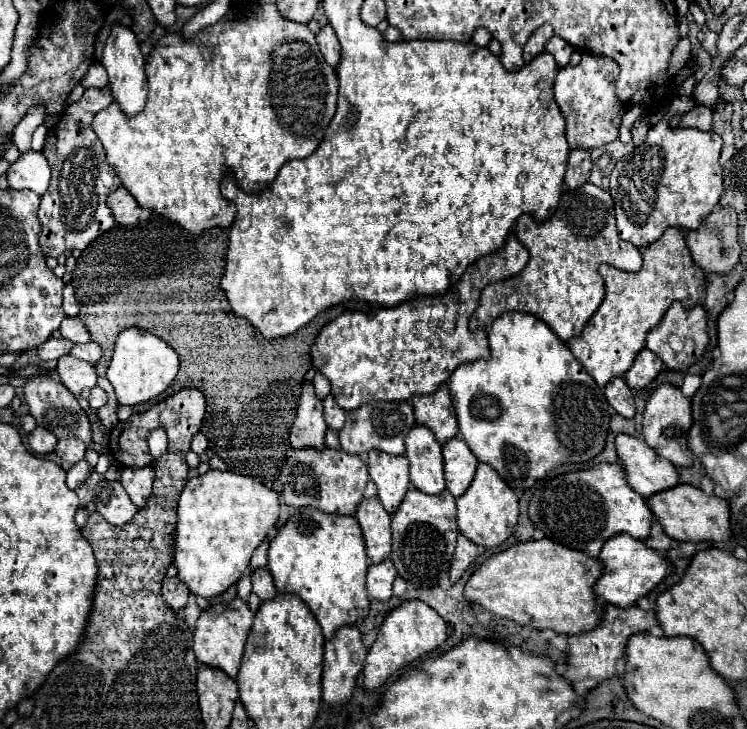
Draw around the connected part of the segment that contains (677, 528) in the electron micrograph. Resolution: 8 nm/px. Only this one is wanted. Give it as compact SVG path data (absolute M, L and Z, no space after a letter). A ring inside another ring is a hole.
M677 485L673 489L661 491L647 499L653 515L663 525L665 533L675 541L729 541L731 525L729 525L729 503L717 495L707 495L693 485Z

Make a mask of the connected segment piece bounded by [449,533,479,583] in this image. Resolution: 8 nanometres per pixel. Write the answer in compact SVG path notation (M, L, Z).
M459 533L459 537L457 537L457 549L455 549L451 571L449 571L451 583L457 583L477 557L479 557L479 547L473 545L473 541L467 541L467 537L463 537Z

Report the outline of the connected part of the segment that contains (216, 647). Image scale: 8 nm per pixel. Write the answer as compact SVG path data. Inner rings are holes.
M235 597L229 603L219 603L207 611L203 611L195 625L195 633L193 633L193 651L195 651L197 661L207 667L217 667L217 669L225 671L231 679L237 679L245 639L253 625L253 617L255 617L255 613L239 597Z

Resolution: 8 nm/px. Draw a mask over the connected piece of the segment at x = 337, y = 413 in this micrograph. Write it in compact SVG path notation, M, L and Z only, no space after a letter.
M331 395L323 401L323 405L325 405L325 421L327 421L329 429L339 431L345 425L345 415L347 413L343 413L343 409L339 409L339 405L335 405Z

